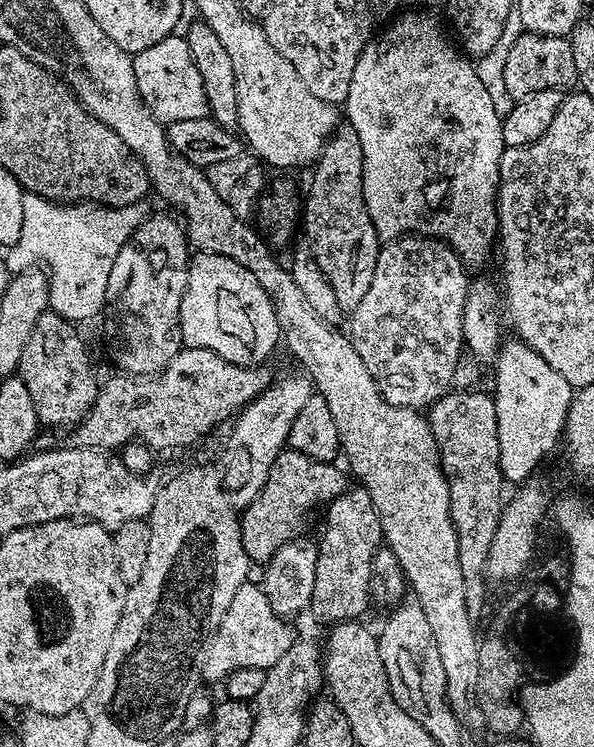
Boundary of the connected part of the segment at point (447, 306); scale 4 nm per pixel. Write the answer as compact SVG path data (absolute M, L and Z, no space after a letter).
M407 236L397 241L391 241L381 247L378 266L375 267L374 280L370 284L365 297L362 298L362 303L358 306L358 310L351 315L350 324L352 320L352 332L350 331L350 339L358 352L358 356L365 363L366 370L370 371L371 377L380 386L380 392L383 394L383 397L391 405L424 410L431 407L441 397L451 391L455 373L464 356L464 310L470 299L468 275L470 275L469 271L461 262L460 256L444 241L439 241L435 238Z

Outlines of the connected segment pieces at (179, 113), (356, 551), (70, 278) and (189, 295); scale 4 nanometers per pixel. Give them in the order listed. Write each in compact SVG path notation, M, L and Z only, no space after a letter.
M170 35L150 50L135 53L132 65L138 90L146 106L150 106L153 114L165 125L202 120L209 115L206 90L202 88L202 74L198 74L198 66L194 66L190 46L183 35Z
M359 486L349 487L337 500L327 505L328 513L324 516L324 533L320 536L317 547L317 570L314 574L314 594L310 605L313 612L325 626L359 621L368 604L373 603L372 598L372 567L374 558L382 547L384 531L378 522L378 510L374 510L374 502L365 488Z
M25 192L22 198L22 231L21 238L4 256L11 275L21 275L33 269L38 262L44 262L49 277L49 307L67 320L81 322L94 317L107 305L106 288L109 285L110 273L114 261L124 245L132 239L134 233L143 224L146 212L141 205L122 208L107 208L104 205L93 205L88 202L59 204L49 201L36 192Z
M200 252L191 257L188 286L180 311L180 329L187 347L208 348L214 354L233 362L264 362L260 360L266 359L275 350L276 344L278 348L277 333L280 331L274 306L258 278L254 278L254 274L246 270L246 266L238 266L238 262L230 258L209 252Z

